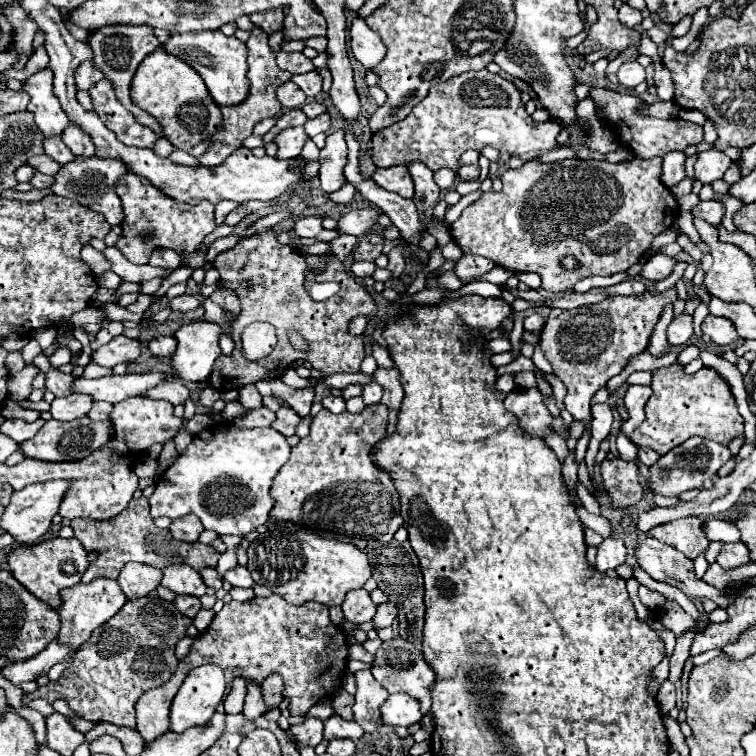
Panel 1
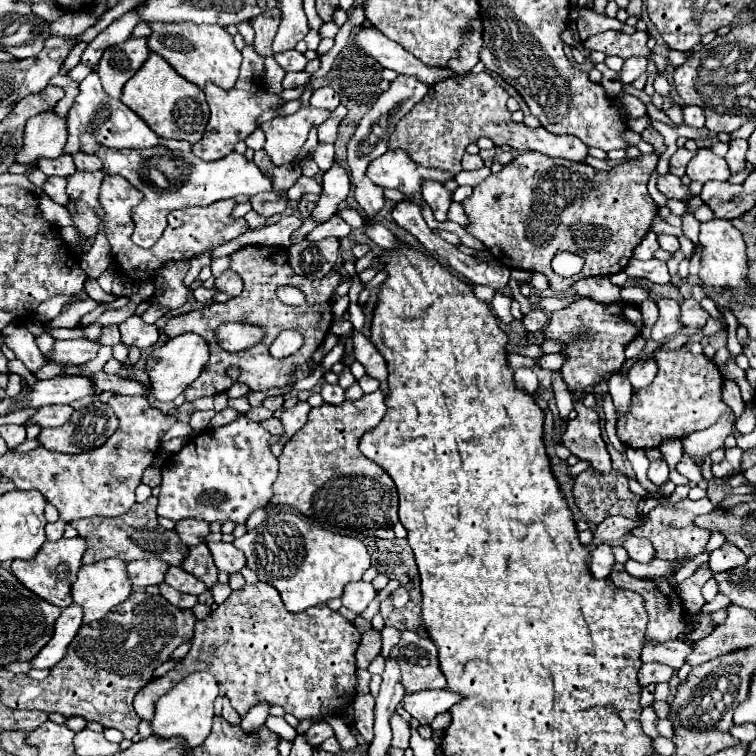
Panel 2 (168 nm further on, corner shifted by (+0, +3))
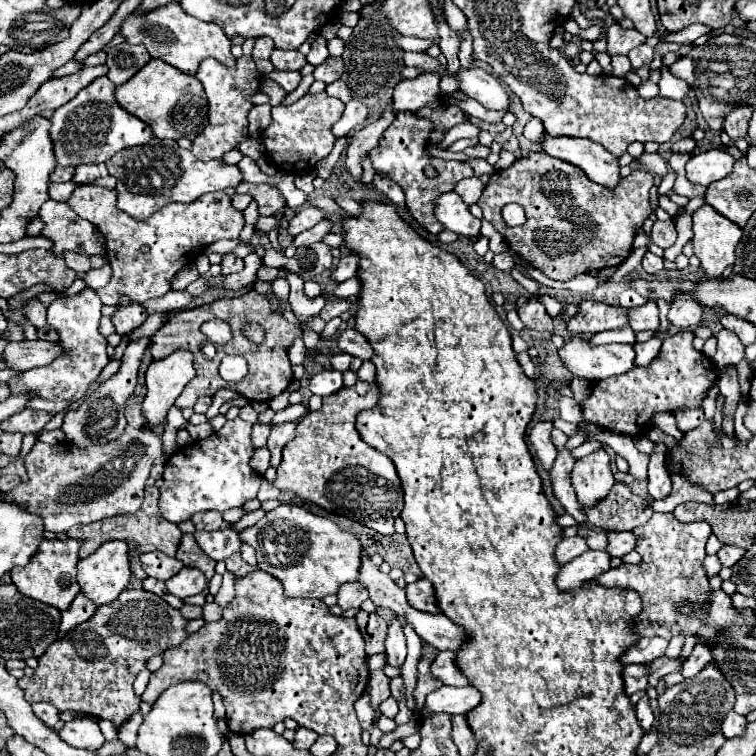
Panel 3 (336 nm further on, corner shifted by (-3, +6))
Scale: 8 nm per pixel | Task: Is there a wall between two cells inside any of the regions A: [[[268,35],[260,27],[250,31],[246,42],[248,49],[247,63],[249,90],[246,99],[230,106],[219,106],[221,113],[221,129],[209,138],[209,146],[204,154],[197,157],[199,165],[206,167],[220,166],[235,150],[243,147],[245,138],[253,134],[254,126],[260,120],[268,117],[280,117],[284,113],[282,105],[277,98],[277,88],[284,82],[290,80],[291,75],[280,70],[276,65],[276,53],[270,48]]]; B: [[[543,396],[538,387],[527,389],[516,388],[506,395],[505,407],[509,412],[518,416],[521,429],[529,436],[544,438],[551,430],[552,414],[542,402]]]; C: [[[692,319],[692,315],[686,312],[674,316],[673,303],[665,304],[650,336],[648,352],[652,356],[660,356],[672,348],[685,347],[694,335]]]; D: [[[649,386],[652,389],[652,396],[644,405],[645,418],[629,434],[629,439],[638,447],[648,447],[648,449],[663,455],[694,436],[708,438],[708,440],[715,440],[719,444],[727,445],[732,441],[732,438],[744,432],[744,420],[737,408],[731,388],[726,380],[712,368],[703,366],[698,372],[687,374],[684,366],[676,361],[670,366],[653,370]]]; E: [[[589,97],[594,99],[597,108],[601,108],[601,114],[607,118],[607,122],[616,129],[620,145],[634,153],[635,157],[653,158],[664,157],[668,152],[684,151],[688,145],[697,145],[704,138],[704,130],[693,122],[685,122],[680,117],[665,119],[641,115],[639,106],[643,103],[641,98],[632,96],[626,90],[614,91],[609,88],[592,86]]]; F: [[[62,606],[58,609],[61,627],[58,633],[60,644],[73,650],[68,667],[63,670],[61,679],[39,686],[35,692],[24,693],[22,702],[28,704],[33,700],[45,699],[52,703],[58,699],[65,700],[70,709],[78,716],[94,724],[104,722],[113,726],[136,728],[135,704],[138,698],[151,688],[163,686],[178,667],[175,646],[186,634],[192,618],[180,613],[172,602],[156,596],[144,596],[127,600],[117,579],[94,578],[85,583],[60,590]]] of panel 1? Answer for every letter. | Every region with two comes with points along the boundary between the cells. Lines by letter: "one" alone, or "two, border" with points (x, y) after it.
A: one
B: one
C: two, border (674, 316), (668, 323), (665, 332), (667, 342), (672, 347)
D: one
E: one
F: two, border (127, 600), (112, 617), (96, 627), (90, 636), (73, 651)

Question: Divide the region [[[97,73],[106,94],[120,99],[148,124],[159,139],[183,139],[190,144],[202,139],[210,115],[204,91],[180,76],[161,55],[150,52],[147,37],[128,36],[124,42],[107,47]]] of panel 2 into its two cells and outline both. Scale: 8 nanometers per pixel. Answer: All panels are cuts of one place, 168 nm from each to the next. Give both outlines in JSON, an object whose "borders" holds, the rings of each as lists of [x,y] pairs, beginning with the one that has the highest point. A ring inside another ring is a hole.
{"borders":[[[[128,36],[124,42],[107,47],[97,68],[106,94],[121,99],[126,82],[143,67],[150,53],[147,37]]],[[[151,52],[143,67],[131,77],[122,91],[120,101],[134,111],[159,139],[180,139],[195,144],[202,139],[209,121],[210,108],[204,91],[173,70],[172,65]]]]}

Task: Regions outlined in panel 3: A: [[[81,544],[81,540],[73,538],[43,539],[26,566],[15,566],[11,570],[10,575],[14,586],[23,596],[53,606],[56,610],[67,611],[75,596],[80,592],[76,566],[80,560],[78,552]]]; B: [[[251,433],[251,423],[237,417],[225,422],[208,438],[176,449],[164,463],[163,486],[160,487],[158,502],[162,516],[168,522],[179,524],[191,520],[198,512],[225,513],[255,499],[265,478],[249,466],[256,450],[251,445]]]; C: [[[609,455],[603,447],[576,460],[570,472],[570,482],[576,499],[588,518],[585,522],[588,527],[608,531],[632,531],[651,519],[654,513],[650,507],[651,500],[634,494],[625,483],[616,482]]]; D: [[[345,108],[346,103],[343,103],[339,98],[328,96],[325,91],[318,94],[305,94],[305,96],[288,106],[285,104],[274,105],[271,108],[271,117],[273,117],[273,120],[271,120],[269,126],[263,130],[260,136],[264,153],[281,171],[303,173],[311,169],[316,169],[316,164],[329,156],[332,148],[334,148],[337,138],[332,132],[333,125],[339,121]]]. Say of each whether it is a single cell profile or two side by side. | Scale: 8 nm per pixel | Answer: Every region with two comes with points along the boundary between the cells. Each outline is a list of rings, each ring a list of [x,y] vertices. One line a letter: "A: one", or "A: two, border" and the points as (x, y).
A: one
B: one
C: two, border (616, 482), (602, 499), (590, 507), (582, 507)
D: one

